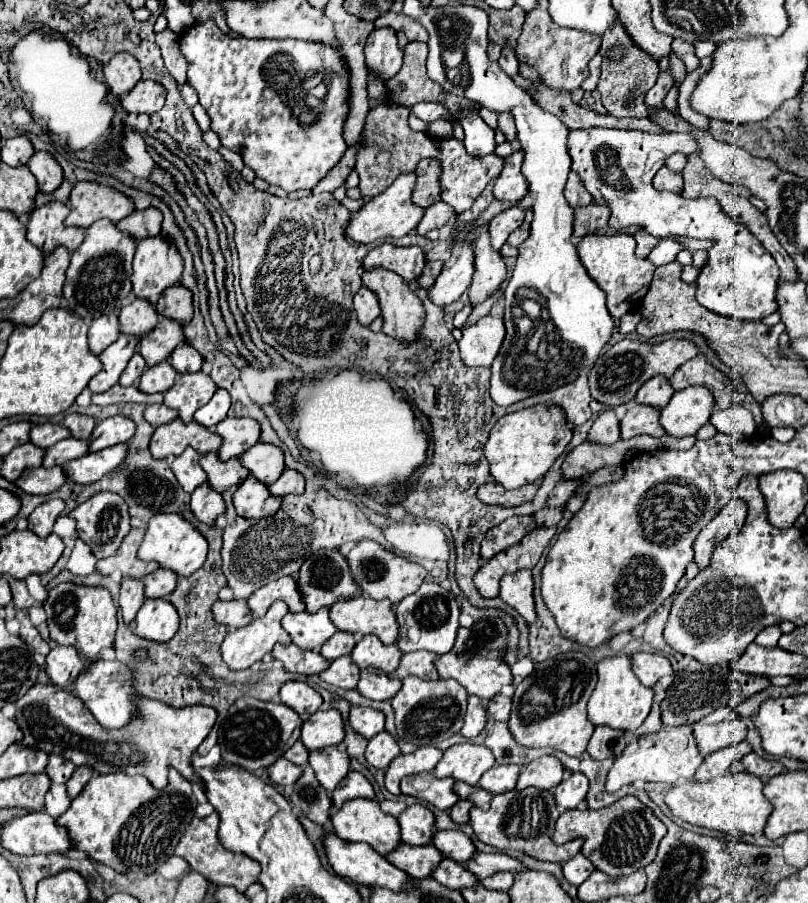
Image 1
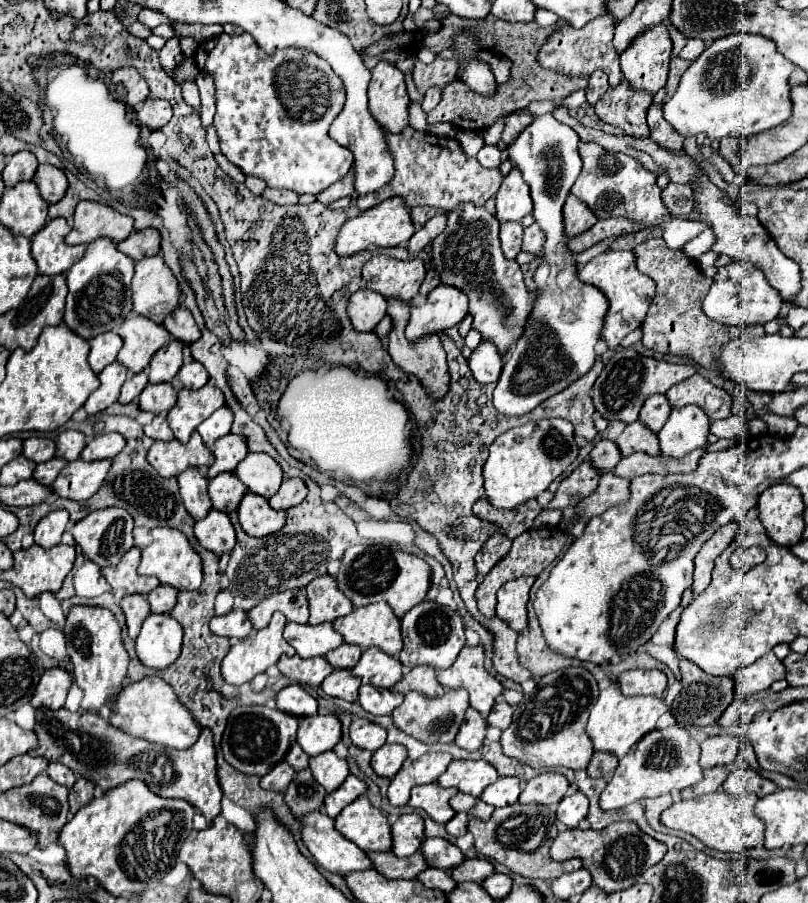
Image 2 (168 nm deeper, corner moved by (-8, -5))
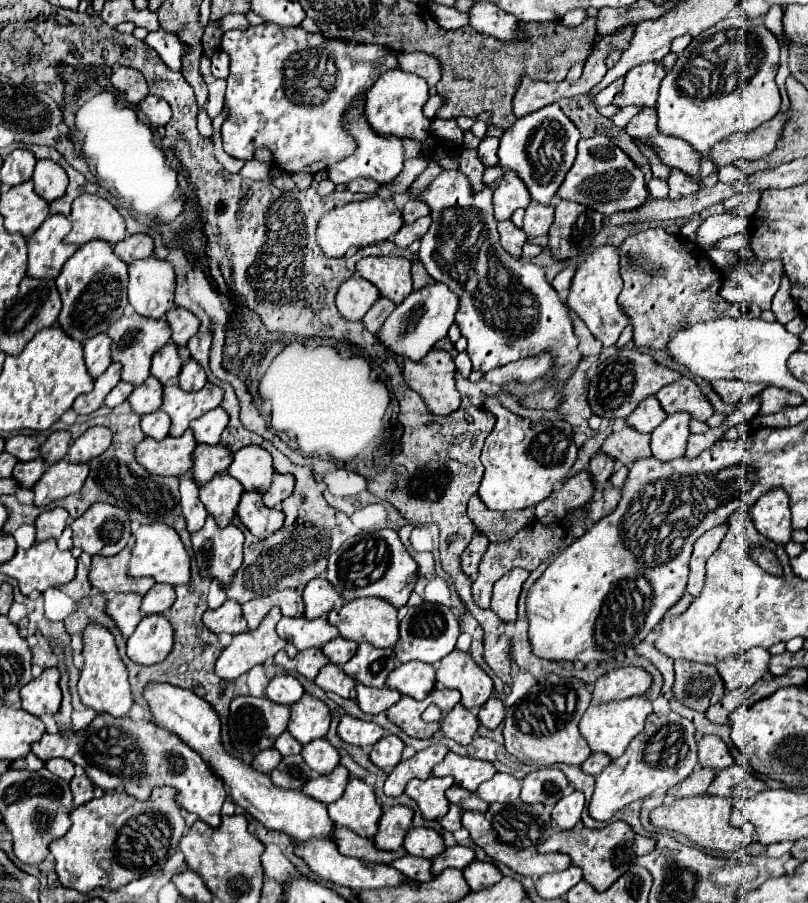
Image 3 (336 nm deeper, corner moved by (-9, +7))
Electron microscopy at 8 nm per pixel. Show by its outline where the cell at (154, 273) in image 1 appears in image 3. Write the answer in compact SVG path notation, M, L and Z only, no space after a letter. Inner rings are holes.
M149 256L143 260L133 260L133 264L129 264L129 304L137 310L137 314L161 318L167 310L175 308L173 292L175 292L175 272L169 262Z

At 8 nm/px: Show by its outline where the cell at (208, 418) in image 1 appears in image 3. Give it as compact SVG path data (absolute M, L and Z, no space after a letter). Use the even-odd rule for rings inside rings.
M217 406L215 410L209 410L205 416L193 420L189 424L189 428L195 432L197 442L201 444L217 444L221 438L221 432L225 430L229 422L229 414L225 414L225 410L221 406Z

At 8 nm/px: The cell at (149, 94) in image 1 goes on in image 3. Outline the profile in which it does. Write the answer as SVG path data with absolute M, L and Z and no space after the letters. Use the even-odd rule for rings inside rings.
M147 96L139 104L139 108L143 110L149 124L153 124L153 126L165 126L171 120L171 106L165 100L161 100L159 96Z

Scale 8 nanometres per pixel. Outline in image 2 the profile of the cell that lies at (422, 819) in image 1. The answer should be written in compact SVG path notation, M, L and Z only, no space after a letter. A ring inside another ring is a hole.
M404 814L392 824L392 850L398 858L412 856L424 840L424 822L418 814Z

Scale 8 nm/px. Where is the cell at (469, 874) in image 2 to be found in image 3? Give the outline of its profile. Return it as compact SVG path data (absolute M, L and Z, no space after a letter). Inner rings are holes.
M453 846L447 848L443 854L439 854L433 860L433 872L439 874L445 868L465 868L467 864L471 864L475 860L475 850L469 846Z

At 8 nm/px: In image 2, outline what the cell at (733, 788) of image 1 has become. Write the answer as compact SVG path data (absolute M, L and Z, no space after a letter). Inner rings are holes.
M718 790L714 794L704 794L700 798L682 800L682 802L672 804L668 810L662 812L660 822L666 828L692 834L706 848L740 854L744 850L758 848L764 844L764 822L756 820L756 816L752 812L756 802L758 802L758 798L752 794L726 796L724 790Z

